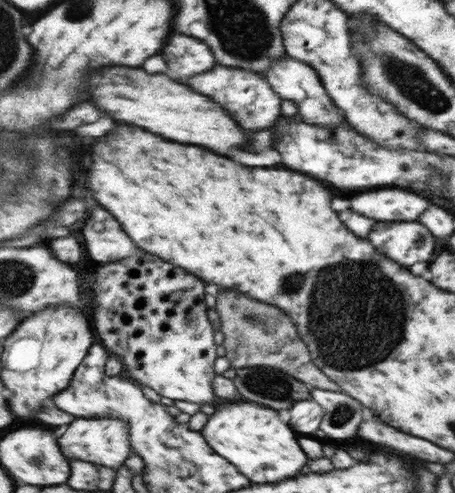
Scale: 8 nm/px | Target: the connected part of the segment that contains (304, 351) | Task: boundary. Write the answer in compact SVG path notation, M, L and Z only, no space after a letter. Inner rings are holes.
M225 289L217 295L216 312L221 322L225 356L231 361L233 369L251 366L273 366L289 372L292 377L311 384L311 388L345 392L337 382L333 382L311 358L307 344L301 340L301 334L281 308L267 302L255 300L237 289ZM281 356L281 360L279 360Z

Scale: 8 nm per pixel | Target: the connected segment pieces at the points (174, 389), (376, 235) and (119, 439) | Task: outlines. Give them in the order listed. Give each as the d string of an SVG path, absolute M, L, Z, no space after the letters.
M143 250L123 260L99 264L95 277L92 288L95 308L91 311L98 341L125 363L124 374L149 386L170 402L185 400L198 405L217 406L222 398L215 393L213 387L213 382L218 376L215 372L217 333L207 316L205 282L195 278L193 274L187 274L184 268L163 262L161 258Z
M419 222L379 224L371 228L367 240L397 264L411 266L421 260L429 260L435 250L435 238Z
M105 418L105 420L75 420L65 436L59 438L59 446L63 454L71 460L87 460L91 464L121 468L125 460L131 456L131 426L119 418Z

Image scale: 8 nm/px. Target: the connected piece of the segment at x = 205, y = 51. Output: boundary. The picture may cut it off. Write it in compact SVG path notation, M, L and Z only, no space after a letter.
M186 34L171 36L167 48L163 48L163 56L171 68L181 72L181 78L207 72L217 64L213 50L205 42Z

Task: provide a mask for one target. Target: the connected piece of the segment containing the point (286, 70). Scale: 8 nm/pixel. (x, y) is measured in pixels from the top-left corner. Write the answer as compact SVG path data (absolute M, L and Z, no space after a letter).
M285 56L283 60L273 62L271 70L267 70L264 76L277 94L280 94L284 100L293 100L299 106L299 116L303 121L319 124L325 128L339 128L347 121L342 110L329 96L325 85L323 85L322 77L311 65L291 58L291 56Z

